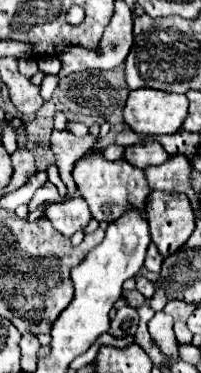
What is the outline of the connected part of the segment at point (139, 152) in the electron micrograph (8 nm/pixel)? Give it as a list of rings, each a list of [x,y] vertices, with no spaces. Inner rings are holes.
[[[158,143],[148,145],[132,145],[126,147],[126,161],[138,169],[146,169],[152,165],[162,165],[168,159],[168,153]]]

